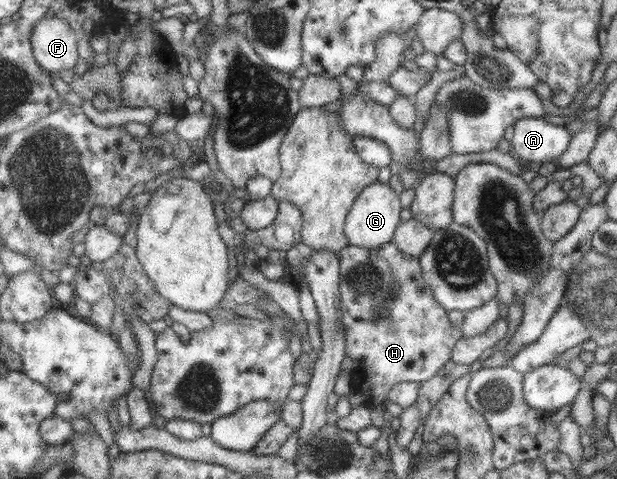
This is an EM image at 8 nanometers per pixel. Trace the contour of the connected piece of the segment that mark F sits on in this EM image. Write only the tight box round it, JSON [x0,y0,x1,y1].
[32,18,80,75]

